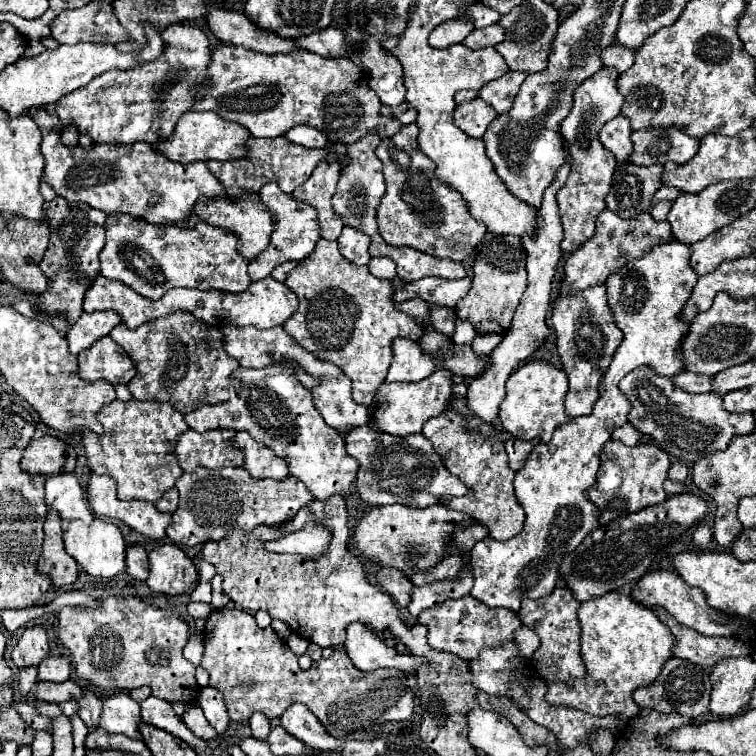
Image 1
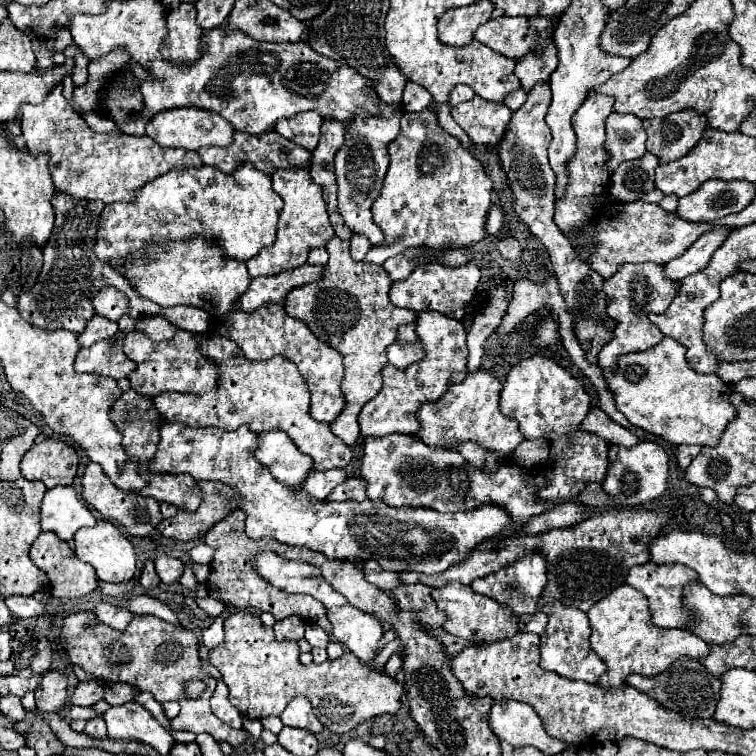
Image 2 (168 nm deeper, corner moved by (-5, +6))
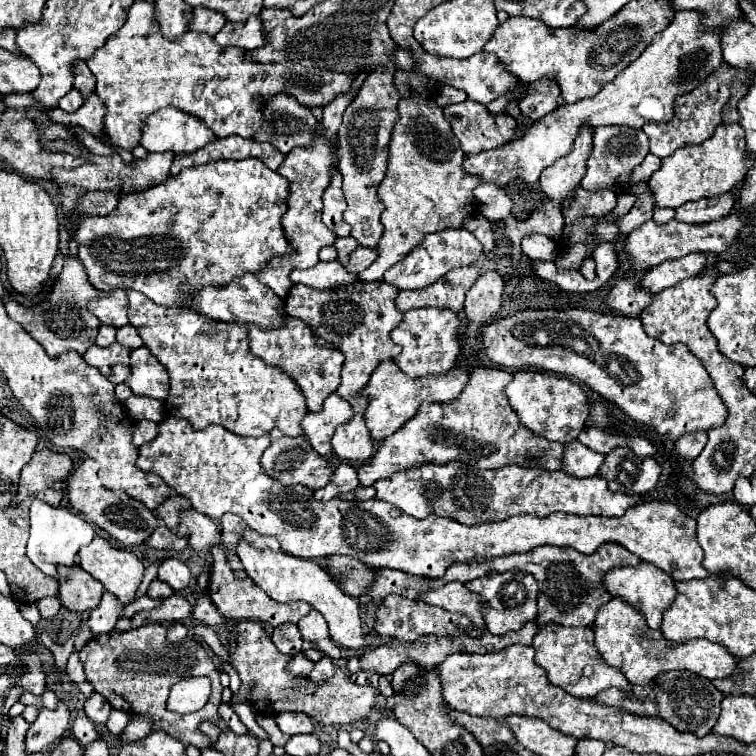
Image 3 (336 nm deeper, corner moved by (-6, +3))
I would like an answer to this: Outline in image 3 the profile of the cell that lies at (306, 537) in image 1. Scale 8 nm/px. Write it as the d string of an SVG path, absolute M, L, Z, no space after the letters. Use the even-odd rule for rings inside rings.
M167 416L159 422L157 438L139 448L135 466L143 472L159 474L177 494L187 496L197 512L213 520L219 520L225 512L237 514L251 530L263 536L275 536L283 552L299 558L317 560L345 554L373 568L443 578L447 566L453 562L529 552L545 544L569 546L583 554L591 554L603 542L615 542L637 554L641 560L655 564L673 580L707 578L709 574L701 566L703 556L695 538L695 520L689 520L687 514L669 502L643 502L629 508L621 518L571 514L549 514L539 518L535 514L523 514L477 526L465 526L439 516L419 520L377 498L365 502L345 502L339 498L319 502L313 498L313 492L301 484L283 486L261 468L259 458L267 444L269 434L259 438L237 436L217 424L207 426L205 430L195 430L187 420Z

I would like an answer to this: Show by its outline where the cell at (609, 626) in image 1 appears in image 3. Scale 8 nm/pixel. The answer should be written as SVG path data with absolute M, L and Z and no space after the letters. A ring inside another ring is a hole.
M613 598L605 604L593 622L595 644L603 656L603 660L619 668L631 684L647 684L657 674L667 670L689 670L703 678L729 678L737 670L737 658L721 644L713 644L709 640L691 640L687 644L671 644L667 642L659 630L651 630L645 624L645 618L625 600Z

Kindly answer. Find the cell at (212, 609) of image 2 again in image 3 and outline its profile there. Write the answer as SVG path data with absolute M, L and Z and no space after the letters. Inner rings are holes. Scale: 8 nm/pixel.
M173 594L171 598L165 598L159 608L137 612L131 618L131 624L133 624L133 628L139 628L147 622L179 622L179 620L187 618L191 614L191 610L193 610L193 606L183 596Z

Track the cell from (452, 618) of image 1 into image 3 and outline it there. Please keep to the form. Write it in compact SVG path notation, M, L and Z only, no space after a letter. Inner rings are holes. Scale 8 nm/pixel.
M447 582L441 588L429 588L427 592L419 594L419 600L431 606L439 606L449 612L463 612L469 620L473 620L475 628L469 630L469 636L477 636L485 632L485 620L483 620L483 608L479 594L471 594L463 584L459 582Z

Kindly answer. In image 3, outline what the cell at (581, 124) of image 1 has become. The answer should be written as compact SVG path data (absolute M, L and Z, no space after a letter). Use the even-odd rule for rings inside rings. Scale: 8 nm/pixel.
M583 128L573 144L573 150L567 156L559 158L553 166L543 170L539 178L541 192L549 198L555 198L559 204L571 198L585 174L585 162L591 154L591 146L591 128Z

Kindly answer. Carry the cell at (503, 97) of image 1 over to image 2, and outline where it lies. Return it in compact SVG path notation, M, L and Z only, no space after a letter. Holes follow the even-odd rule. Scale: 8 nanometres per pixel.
M520 87L520 89L516 89L504 97L504 105L510 107L512 111L516 111L524 103L524 99L526 99L526 91Z

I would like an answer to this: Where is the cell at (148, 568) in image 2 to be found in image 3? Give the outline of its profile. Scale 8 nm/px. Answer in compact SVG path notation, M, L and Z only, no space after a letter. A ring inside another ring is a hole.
M155 578L151 582L151 586L149 586L149 598L153 598L153 600L165 600L169 596L173 596L171 586L167 586L167 582L161 582L161 580Z

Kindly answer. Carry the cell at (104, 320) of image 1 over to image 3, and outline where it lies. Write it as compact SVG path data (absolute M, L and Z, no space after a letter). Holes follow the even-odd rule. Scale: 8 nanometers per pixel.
M101 326L95 344L99 344L99 346L111 346L115 342L115 332L117 332L115 326Z

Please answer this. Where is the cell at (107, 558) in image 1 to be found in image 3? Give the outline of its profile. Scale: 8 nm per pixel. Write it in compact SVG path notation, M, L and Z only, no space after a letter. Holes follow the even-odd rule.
M95 536L91 544L83 546L83 550L79 550L79 566L85 572L93 574L93 578L99 580L107 592L111 592L117 600L121 600L125 604L135 600L135 594L139 590L139 584L141 584L143 572L145 572L143 562L131 550L119 550L101 536Z

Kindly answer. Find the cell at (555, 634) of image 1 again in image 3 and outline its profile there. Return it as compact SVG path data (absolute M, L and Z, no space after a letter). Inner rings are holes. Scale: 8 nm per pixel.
M547 624L533 638L535 662L547 672L547 680L553 686L563 688L567 694L577 698L593 698L605 688L617 688L621 692L629 692L631 684L617 668L611 668L603 662L595 642L591 628L567 628L561 624Z

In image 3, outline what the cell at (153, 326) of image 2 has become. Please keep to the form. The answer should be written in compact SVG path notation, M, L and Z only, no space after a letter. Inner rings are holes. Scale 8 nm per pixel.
M127 292L129 298L129 322L137 328L151 354L167 368L171 376L171 390L165 406L173 416L187 418L195 430L203 430L209 424L219 424L239 436L261 436L273 428L279 428L287 436L301 436L301 418L307 412L305 398L297 384L277 366L267 366L261 358L251 354L245 324L227 324L207 318L191 308L165 308L145 298L139 292Z

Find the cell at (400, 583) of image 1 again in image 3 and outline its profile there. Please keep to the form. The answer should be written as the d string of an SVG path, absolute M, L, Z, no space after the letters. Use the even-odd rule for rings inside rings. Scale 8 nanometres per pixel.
M341 554L327 558L325 570L331 578L337 580L339 588L353 598L359 598L367 590L367 586L373 582L371 568L367 568L363 562L357 562L355 558L347 558Z

